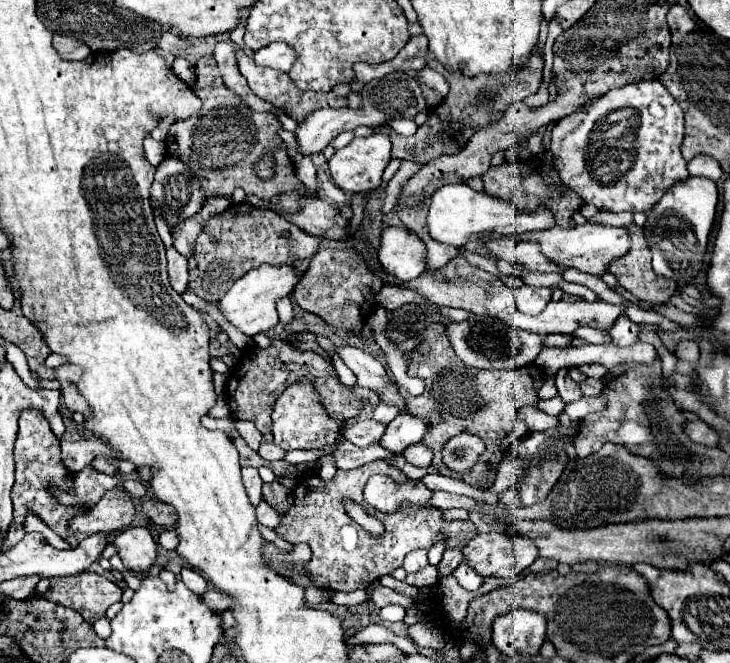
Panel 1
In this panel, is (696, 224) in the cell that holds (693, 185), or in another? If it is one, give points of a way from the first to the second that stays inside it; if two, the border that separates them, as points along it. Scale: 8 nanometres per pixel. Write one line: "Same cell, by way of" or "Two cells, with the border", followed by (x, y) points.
Same cell, by way of (699, 204)

